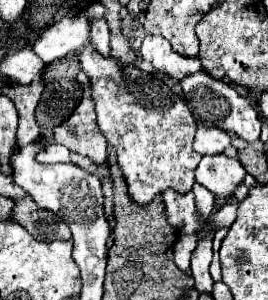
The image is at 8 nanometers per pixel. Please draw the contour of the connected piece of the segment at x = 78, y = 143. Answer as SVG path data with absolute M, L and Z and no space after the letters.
M85 85L83 99L75 113L65 123L55 127L55 141L95 163L103 163L107 159L107 141L97 127L95 103L91 99L89 85Z

